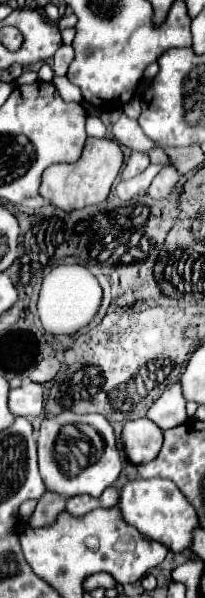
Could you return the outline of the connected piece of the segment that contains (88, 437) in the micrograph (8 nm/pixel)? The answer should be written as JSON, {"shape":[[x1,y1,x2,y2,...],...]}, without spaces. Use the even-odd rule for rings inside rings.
{"shape":[[62,412,54,418,44,418,37,440,38,467,48,490,62,496,90,494,98,498,108,486,112,486,122,472,122,457,118,450,114,428,106,418,96,414],[66,426,74,426,74,442,64,434]]}

